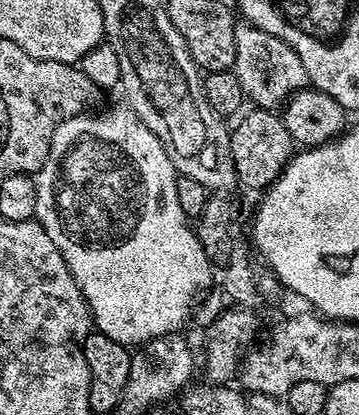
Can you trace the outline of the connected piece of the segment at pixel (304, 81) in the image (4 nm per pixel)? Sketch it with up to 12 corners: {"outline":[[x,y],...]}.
{"outline":[[247,22],[231,71],[256,108],[309,87],[302,58]]}

